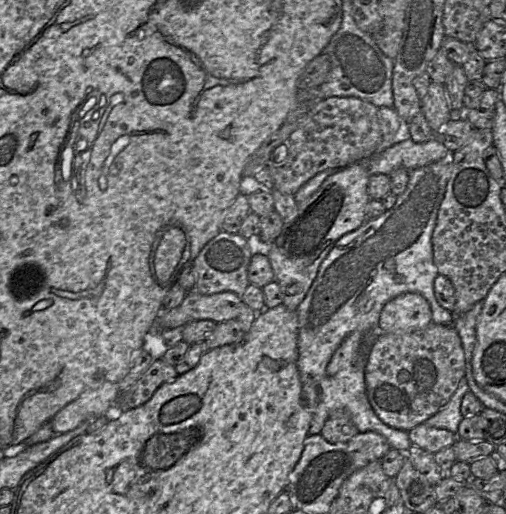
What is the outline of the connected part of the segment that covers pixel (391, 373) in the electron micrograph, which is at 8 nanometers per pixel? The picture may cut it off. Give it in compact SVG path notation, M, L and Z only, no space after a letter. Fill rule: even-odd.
M429 323L425 328L409 333L379 333L375 339L369 339L366 353L365 384L369 402L379 419L386 425L404 431L410 431L417 425L424 423L428 418L436 414L450 400L456 391L461 379L465 377L465 354L460 336L454 325L441 325Z

